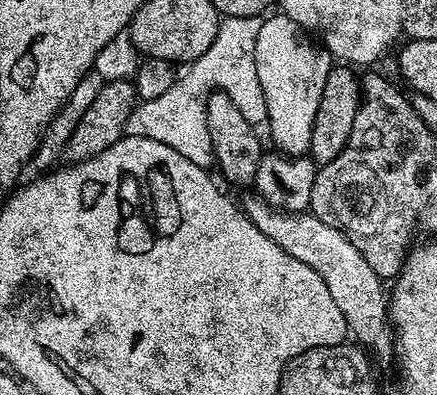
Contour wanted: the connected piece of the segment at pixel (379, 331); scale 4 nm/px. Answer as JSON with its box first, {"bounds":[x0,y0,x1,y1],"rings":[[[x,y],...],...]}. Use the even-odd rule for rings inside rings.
{"bounds":[242,194,394,360],"rings":[[[251,194],[247,201],[242,201],[242,211],[251,219],[253,226],[265,234],[277,246],[281,246],[293,258],[305,262],[317,274],[321,275],[332,295],[334,302],[341,309],[350,335],[370,353],[387,360],[394,357],[394,331],[390,323],[390,305],[387,288],[365,261],[364,256],[343,232],[325,222],[321,222],[311,213],[286,213],[270,208],[258,195]]]}

